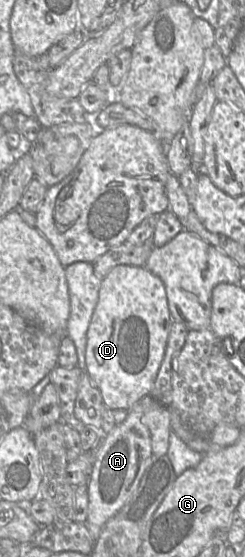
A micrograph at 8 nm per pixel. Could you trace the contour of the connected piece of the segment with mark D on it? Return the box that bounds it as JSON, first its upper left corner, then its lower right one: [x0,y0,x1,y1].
[85,265,173,410]

